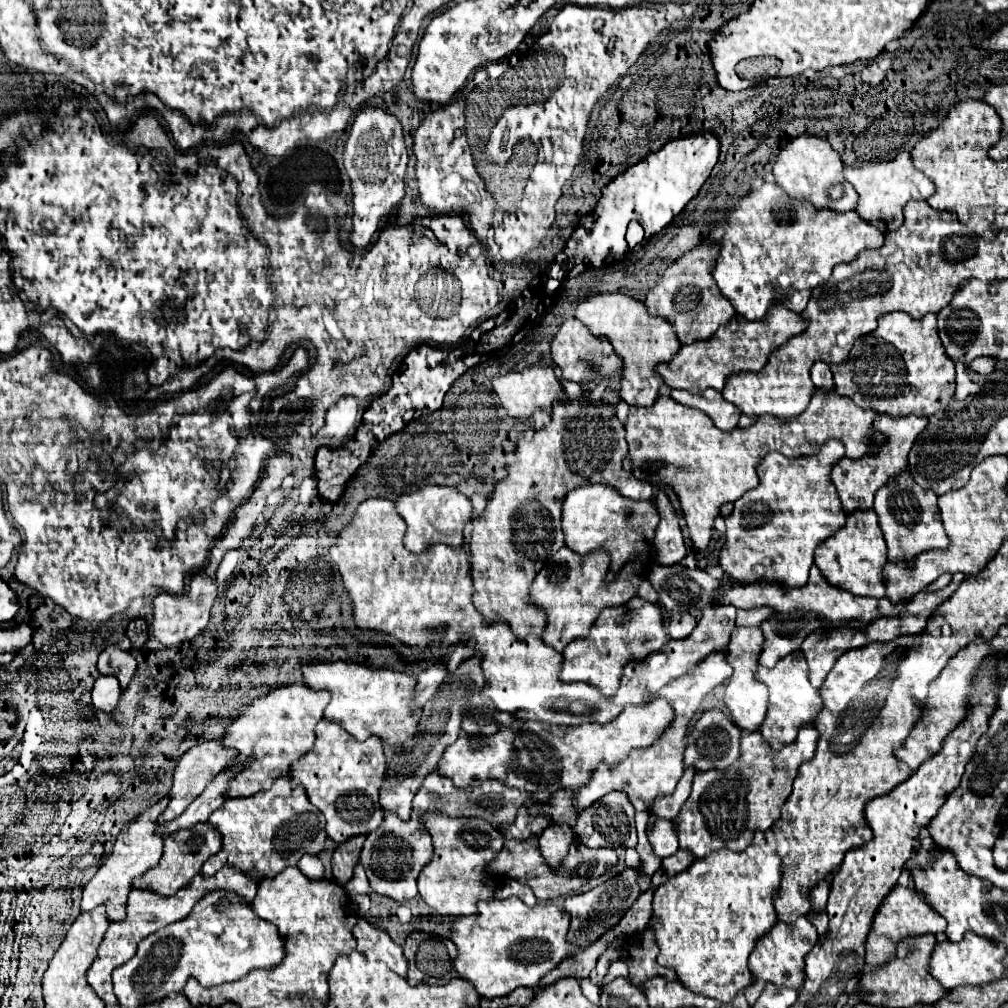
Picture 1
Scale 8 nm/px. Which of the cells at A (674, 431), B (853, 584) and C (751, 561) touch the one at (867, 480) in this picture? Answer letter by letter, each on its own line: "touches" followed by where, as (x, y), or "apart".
A: touches (859, 457)
B: touches (858, 509)
C: touches (834, 486)

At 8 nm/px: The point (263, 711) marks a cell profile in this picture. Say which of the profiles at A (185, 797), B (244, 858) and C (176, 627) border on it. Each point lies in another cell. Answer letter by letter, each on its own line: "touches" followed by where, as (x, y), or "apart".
A: touches (231, 748)
B: touches (259, 790)
C: apart

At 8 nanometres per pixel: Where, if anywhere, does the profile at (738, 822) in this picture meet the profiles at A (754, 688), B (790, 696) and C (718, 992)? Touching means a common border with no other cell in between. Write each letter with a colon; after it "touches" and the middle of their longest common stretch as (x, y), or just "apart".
A: touches (750, 731)
B: touches (783, 745)
C: touches (737, 851)

